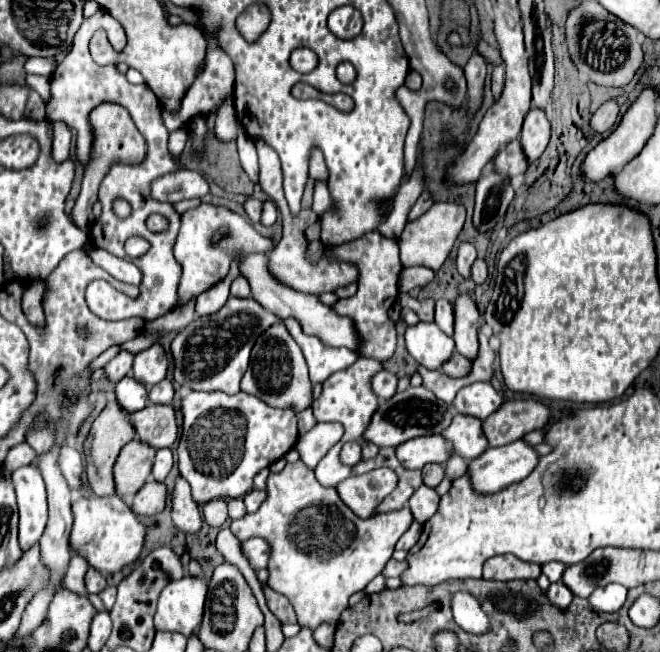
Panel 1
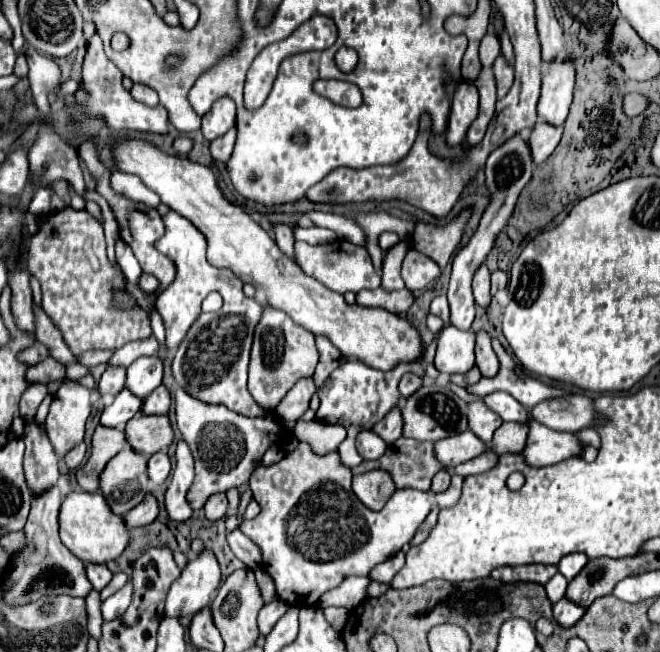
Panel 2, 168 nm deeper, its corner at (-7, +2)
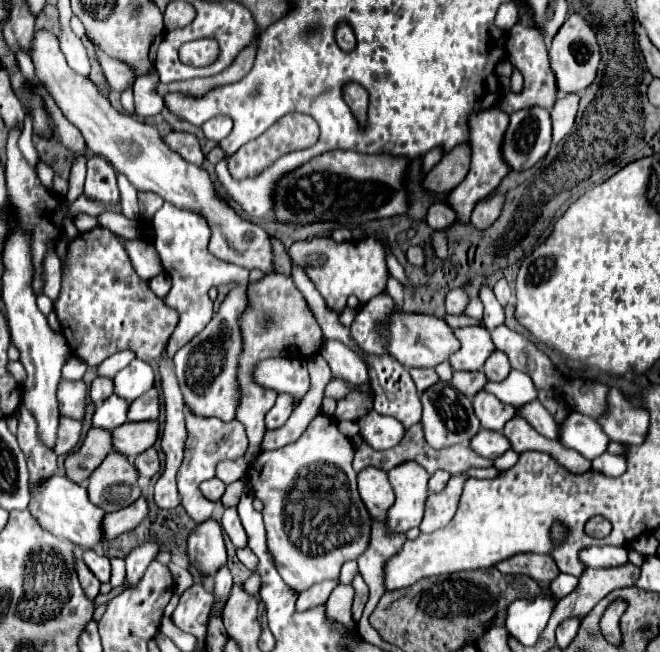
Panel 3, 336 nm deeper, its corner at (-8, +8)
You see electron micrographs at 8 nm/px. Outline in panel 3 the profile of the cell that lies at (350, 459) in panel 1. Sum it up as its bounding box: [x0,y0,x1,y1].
[358,410,406,450]

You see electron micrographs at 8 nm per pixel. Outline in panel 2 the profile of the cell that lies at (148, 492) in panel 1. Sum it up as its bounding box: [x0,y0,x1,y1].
[125,494,159,528]

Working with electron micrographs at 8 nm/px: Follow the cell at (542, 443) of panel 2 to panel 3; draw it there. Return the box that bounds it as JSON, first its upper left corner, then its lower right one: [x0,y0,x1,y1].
[560,412,610,460]

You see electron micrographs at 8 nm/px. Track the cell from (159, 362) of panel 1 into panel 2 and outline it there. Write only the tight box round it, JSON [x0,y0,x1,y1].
[127,356,163,398]

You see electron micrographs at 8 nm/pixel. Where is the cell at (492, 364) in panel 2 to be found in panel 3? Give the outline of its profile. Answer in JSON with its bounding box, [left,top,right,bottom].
[484,352,510,382]

